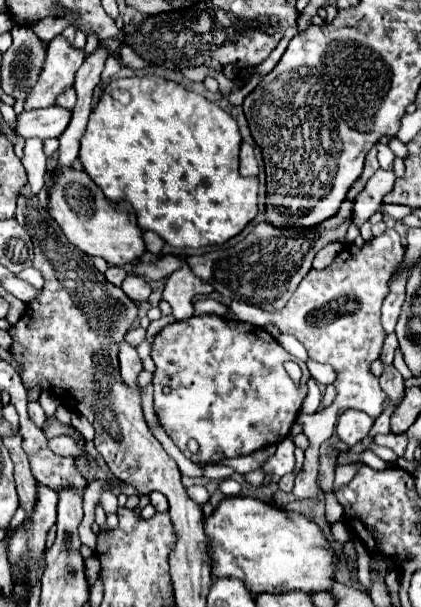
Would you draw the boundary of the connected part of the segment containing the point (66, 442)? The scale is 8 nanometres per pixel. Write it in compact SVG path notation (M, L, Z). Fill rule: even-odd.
M56 436L56 438L50 438L48 444L50 444L52 452L58 454L58 456L76 456L76 458L80 458L80 450L78 450L76 442L74 442L70 436Z

